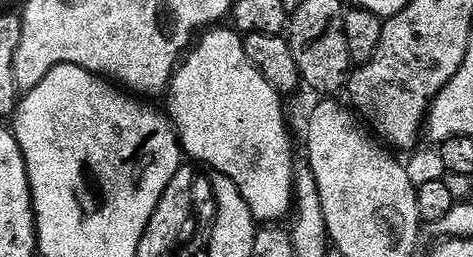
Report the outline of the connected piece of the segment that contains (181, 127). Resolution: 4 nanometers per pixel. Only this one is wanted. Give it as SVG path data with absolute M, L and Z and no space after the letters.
M216 26L205 31L177 67L166 96L167 111L176 125L180 147L187 159L189 156L192 160L201 160L213 168L213 173L233 180L257 222L280 222L294 208L292 136L284 121L284 108L280 105L282 96L250 62L244 49L244 36L231 27L224 27L228 26Z

